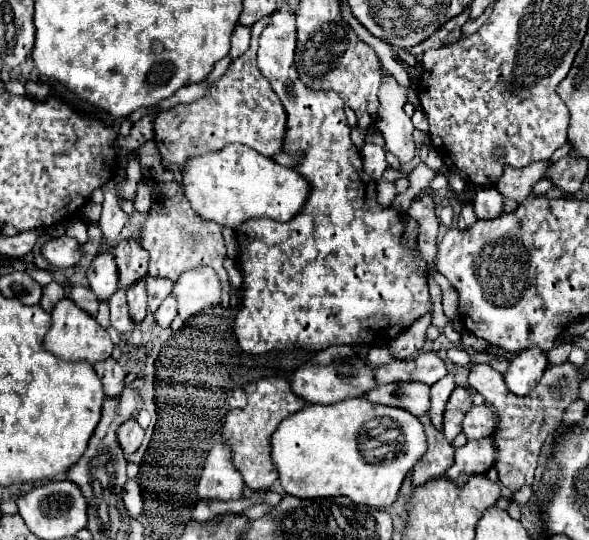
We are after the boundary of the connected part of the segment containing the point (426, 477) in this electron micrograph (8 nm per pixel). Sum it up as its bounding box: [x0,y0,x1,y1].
[411,415,455,486]

